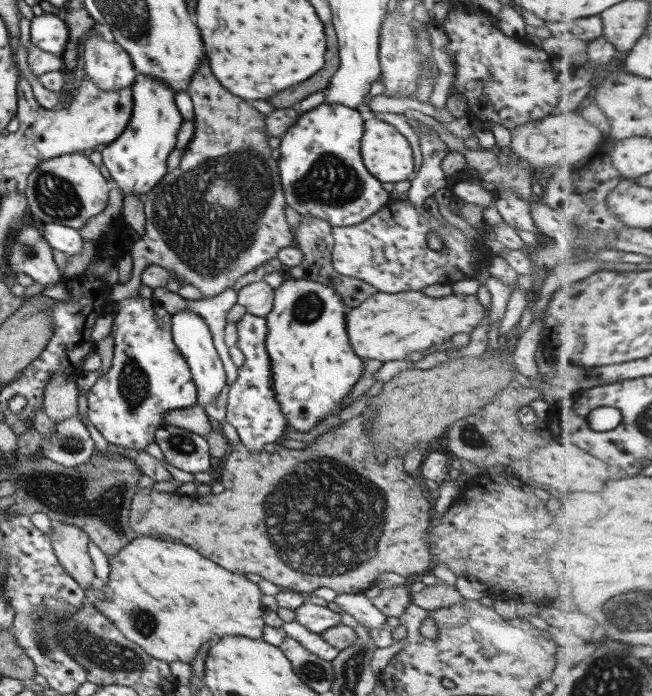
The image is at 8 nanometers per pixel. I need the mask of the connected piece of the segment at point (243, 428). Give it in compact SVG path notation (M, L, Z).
M246 313L237 322L238 342L237 347L244 353L246 362L238 368L238 379L230 384L228 401L226 401L226 419L236 428L239 439L244 446L252 452L262 451L264 444L279 442L284 430L286 430L286 418L280 412L278 400L272 384L272 364L266 352L267 320L262 316L254 316Z

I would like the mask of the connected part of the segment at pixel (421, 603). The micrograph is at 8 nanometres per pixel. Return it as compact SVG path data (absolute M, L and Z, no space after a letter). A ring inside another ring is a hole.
M437 580L434 585L426 585L420 592L412 593L412 604L433 611L462 602L464 598L454 585L447 585Z

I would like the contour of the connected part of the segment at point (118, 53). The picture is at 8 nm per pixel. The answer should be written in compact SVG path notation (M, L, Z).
M93 35L84 44L84 66L87 77L103 91L131 87L137 70L130 55L115 40Z

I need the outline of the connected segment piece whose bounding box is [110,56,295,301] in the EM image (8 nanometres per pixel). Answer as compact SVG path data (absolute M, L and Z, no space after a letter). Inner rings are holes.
M206 56L202 60L202 64L198 66L197 71L193 74L193 78L189 80L189 87L187 88L188 94L191 96L194 107L193 123L195 124L194 137L190 141L187 148L182 151L180 165L174 168L172 172L167 172L166 176L160 182L143 196L143 209L145 212L145 233L143 237L135 241L131 246L131 256L133 258L133 277L126 285L117 284L113 287L110 297L113 301L121 301L125 298L132 298L138 294L141 285L141 272L148 265L157 264L167 268L170 272L176 272L192 286L196 286L202 294L207 298L215 297L226 288L230 288L237 282L241 276L247 272L253 271L254 268L264 264L267 260L276 259L277 252L280 248L287 246L294 246L295 236L293 235L292 226L288 224L285 215L285 194L282 188L281 178L279 175L278 160L274 160L272 156L273 149L270 148L268 133L265 130L266 115L258 112L253 106L249 106L246 100L239 96L232 96L228 90L224 90L218 80L212 76L210 66L206 64Z

